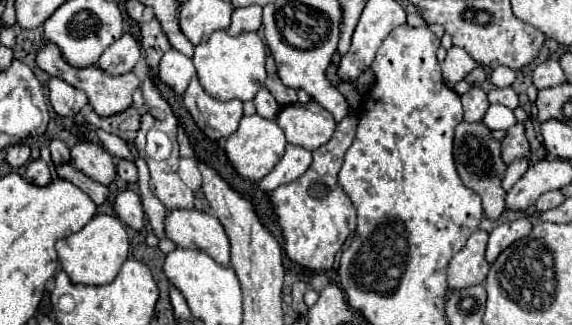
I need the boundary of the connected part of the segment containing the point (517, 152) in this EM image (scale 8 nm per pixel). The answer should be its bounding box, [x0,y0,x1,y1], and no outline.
[502,124,530,164]

